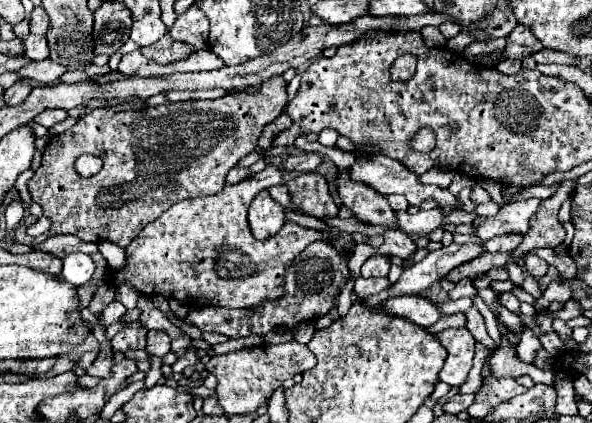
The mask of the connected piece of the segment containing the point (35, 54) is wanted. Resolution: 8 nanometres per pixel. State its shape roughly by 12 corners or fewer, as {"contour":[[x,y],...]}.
{"contour":[[29,34],[23,40],[27,58],[49,58],[47,38]]}

